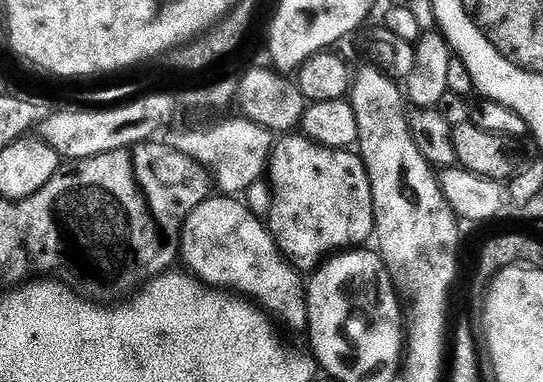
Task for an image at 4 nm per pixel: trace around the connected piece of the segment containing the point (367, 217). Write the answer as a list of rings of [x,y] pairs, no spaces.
[[[286,134],[279,140],[269,159],[268,179],[274,183],[274,201],[268,227],[283,256],[299,262],[320,255],[332,240],[336,244],[369,241],[374,230],[374,203],[370,179],[357,151],[326,148],[301,134]]]

